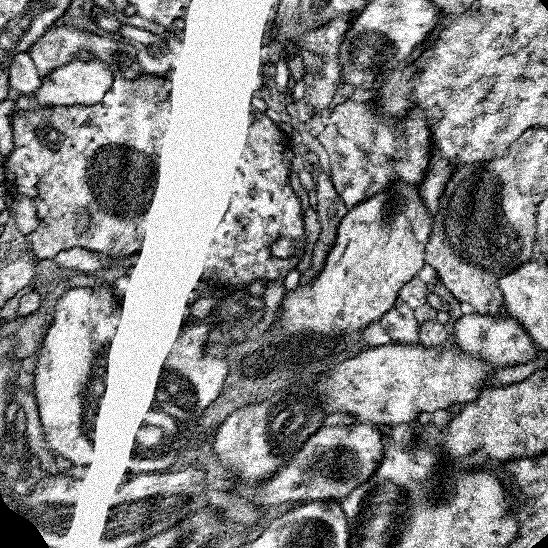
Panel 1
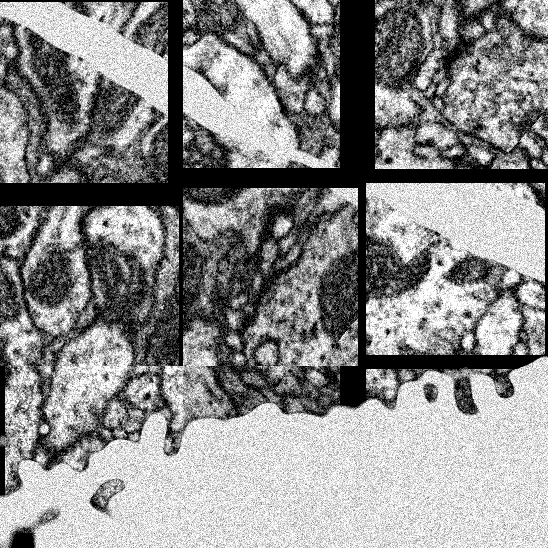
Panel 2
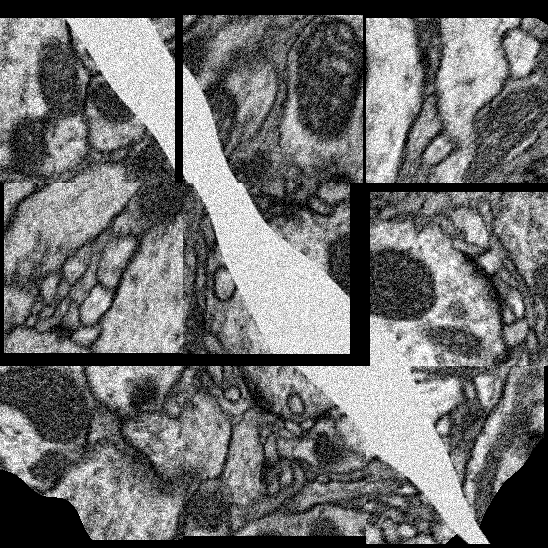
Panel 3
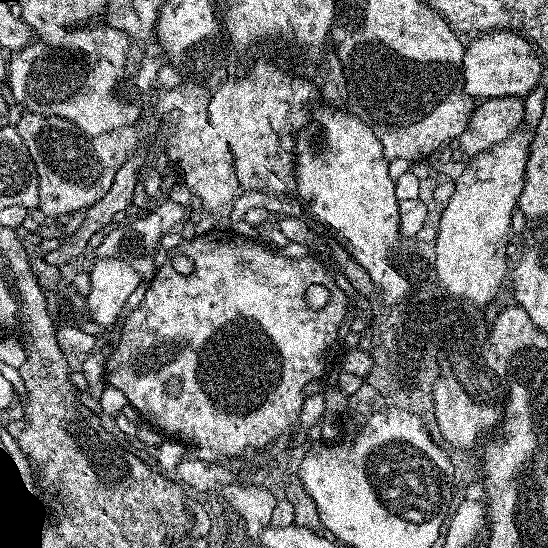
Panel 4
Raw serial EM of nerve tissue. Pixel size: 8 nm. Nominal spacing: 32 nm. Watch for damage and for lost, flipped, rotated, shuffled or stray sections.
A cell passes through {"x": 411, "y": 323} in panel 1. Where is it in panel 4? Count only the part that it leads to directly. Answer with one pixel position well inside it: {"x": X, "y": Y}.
{"x": 412, "y": 212}

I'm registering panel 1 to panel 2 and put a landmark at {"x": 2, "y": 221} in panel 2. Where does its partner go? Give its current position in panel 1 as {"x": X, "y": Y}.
{"x": 317, "y": 536}

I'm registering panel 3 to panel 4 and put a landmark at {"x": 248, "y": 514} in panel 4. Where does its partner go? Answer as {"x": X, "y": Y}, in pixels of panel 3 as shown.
{"x": 457, "y": 177}

